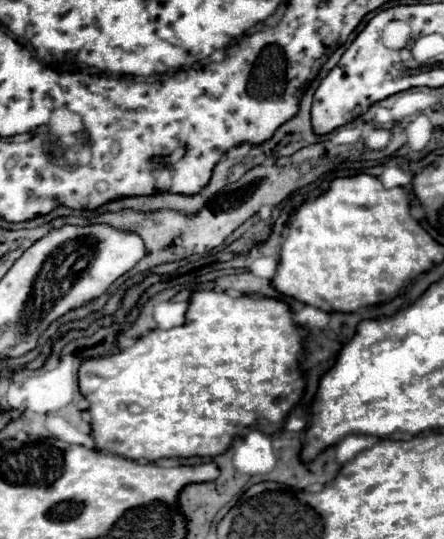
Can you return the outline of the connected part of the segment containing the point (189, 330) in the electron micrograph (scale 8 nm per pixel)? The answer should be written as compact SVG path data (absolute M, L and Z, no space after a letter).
M197 290L191 294L189 298L189 308L185 314L185 322L181 326L169 328L169 330L151 330L145 336L137 338L133 346L119 350L115 354L105 354L105 356L97 356L97 358L87 358L83 360L81 368L79 368L79 390L81 394L89 400L89 416L91 416L91 434L95 440L95 448L101 452L109 452L109 454L117 454L117 456L125 456L131 460L159 460L159 458L189 458L189 456L217 456L223 454L229 446L233 436L243 436L251 430L261 430L261 432L275 432L283 426L285 416L289 414L289 410L297 404L297 400L303 396L305 392L305 380L299 374L299 360L297 356L301 354L301 334L299 328L293 324L291 320L291 312L289 306L281 300L275 298L251 298L251 296L239 296L233 298L225 292L213 292L213 290Z

